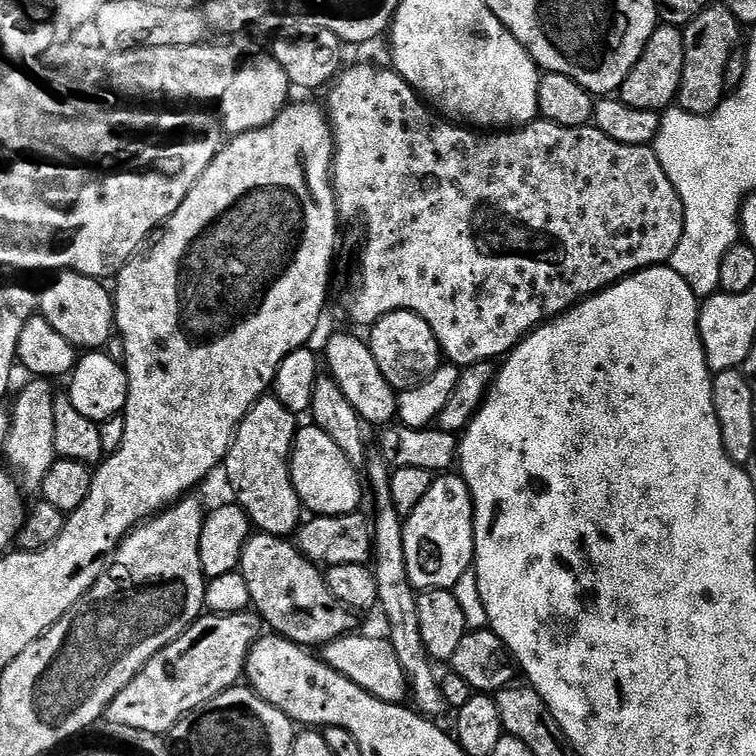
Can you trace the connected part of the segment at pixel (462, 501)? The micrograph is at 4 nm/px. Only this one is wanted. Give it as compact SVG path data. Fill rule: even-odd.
M440 474L433 479L430 490L426 490L426 498L422 498L422 502L418 502L418 506L411 512L404 520L404 561L406 562L406 574L408 581L411 582L413 589L416 590L438 590L439 588L446 588L449 590L455 589L456 583L463 578L464 575L469 575L470 569L474 564L474 557L476 554L476 547L474 546L474 526L472 525L472 495L468 489L468 484L464 480L463 475L456 474Z

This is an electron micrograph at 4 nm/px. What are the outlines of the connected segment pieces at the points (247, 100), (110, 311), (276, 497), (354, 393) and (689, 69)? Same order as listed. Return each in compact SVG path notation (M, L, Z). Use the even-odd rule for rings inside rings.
M265 54L256 56L253 60L245 59L237 68L234 78L230 78L230 86L220 96L220 124L228 131L229 137L241 136L250 130L258 130L274 118L289 103L290 85L286 70L276 61L275 56Z
M61 271L38 296L38 312L66 338L77 350L100 350L114 336L116 327L116 306L111 291L103 288L94 276L83 276L77 272Z
M265 394L253 404L237 426L222 472L228 475L235 503L243 508L249 521L265 536L288 538L302 523L302 505L292 485L290 457L298 431L297 417L275 395Z
M332 336L324 348L324 356L322 352L322 360L323 363L324 360L328 363L327 371L342 390L342 394L346 394L346 402L354 406L365 425L387 426L397 419L397 389L390 382L386 382L382 370L378 370L378 362L371 347L365 341L363 344L356 336Z
M713 3L698 18L694 18L683 29L684 65L678 107L695 116L708 116L715 110L726 95L724 75L728 72L728 63L736 52L736 43L740 40L742 25L730 14L723 3Z

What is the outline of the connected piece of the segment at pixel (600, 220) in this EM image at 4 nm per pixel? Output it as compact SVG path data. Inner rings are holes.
M356 64L347 68L327 89L326 115L334 141L332 188L336 191L337 213L348 220L361 216L368 231L364 240L364 261L360 264L360 285L352 296L354 323L371 326L391 312L413 312L427 322L430 330L434 330L445 361L457 366L483 364L495 361L495 356L507 357L528 333L575 308L581 300L587 300L589 296L595 296L645 268L659 268L671 261L682 238L684 207L670 178L666 178L666 170L662 170L658 162L655 147L614 142L614 138L606 138L606 134L595 126L567 128L543 118L537 118L523 128L481 134L441 118L394 70L375 68L372 64Z

